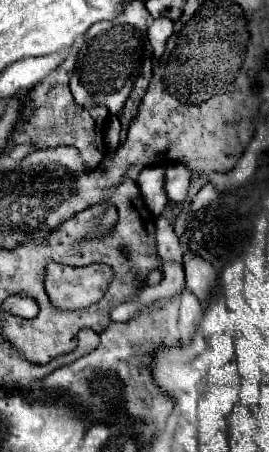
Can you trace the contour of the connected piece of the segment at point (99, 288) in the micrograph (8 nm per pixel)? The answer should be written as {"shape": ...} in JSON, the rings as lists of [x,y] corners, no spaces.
{"shape":[[[50,262],[45,277],[46,294],[58,310],[82,310],[104,296],[114,270],[106,264],[94,264],[88,268],[88,276],[82,276],[82,268]]]}

